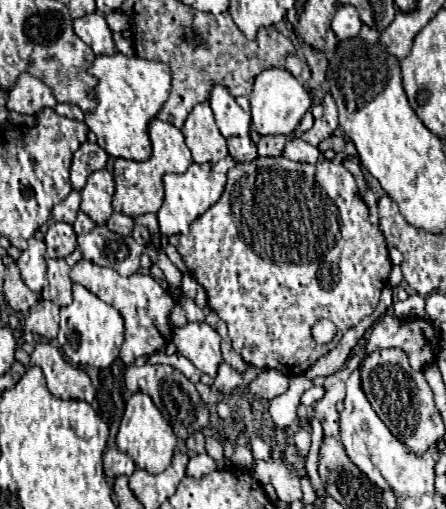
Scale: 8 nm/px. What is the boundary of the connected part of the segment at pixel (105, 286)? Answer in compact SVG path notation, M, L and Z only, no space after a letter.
M80 259L70 271L70 279L74 283L84 285L88 291L98 295L104 303L112 305L114 309L118 309L122 313L124 323L126 323L126 337L124 337L124 343L120 349L120 359L124 363L134 363L136 359L150 357L172 339L168 315L170 315L174 301L172 301L170 293L158 281L154 281L150 275L134 273L130 277L120 277L110 267L100 267L86 259Z

